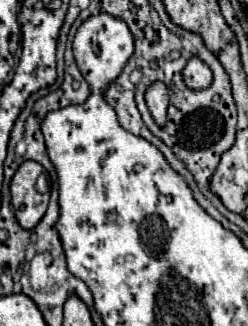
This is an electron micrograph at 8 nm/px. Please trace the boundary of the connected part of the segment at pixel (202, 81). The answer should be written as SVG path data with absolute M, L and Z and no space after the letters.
M193 56L187 62L187 66L183 68L183 80L185 80L187 88L191 88L191 90L203 90L203 88L207 88L213 82L213 74L211 74L209 66L203 60Z

